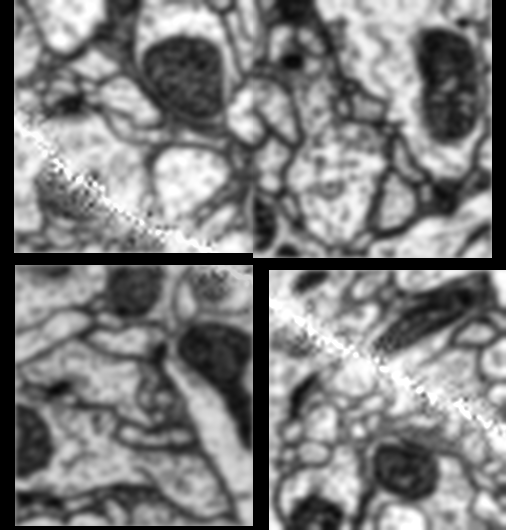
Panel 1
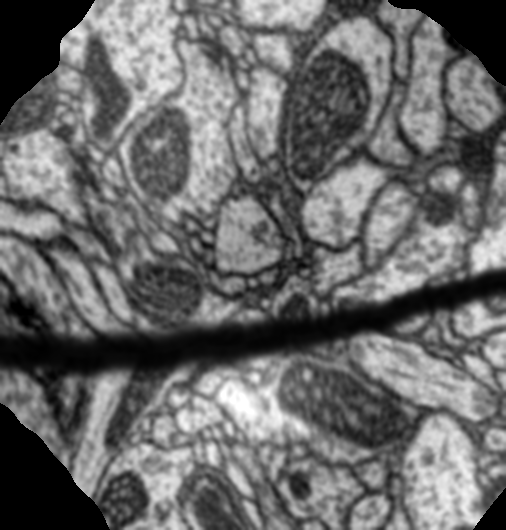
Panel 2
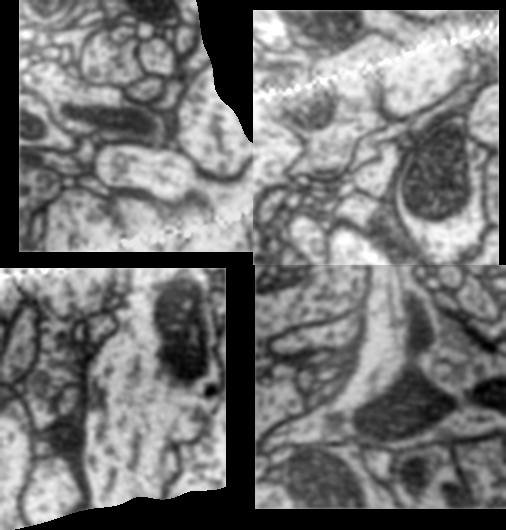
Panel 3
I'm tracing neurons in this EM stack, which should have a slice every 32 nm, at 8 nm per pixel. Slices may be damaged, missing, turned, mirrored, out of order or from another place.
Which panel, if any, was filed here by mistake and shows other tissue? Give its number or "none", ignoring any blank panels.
none

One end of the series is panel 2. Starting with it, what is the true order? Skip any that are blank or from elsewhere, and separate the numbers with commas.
2, 1, 3

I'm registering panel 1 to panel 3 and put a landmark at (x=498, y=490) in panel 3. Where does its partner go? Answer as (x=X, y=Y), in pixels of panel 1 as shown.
(x=295, y=278)

